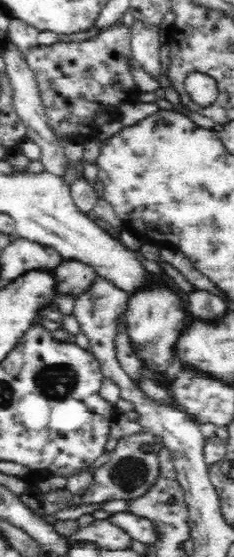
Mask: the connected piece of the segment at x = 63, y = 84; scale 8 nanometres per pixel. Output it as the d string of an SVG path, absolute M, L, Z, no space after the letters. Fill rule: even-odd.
M118 22L101 28L99 33L85 41L56 42L51 45L37 44L25 56L27 65L35 74L38 91L53 130L61 135L83 140L87 133L100 125L119 118L119 107L133 101L141 93L135 80L134 69L141 68L132 54L131 28Z

